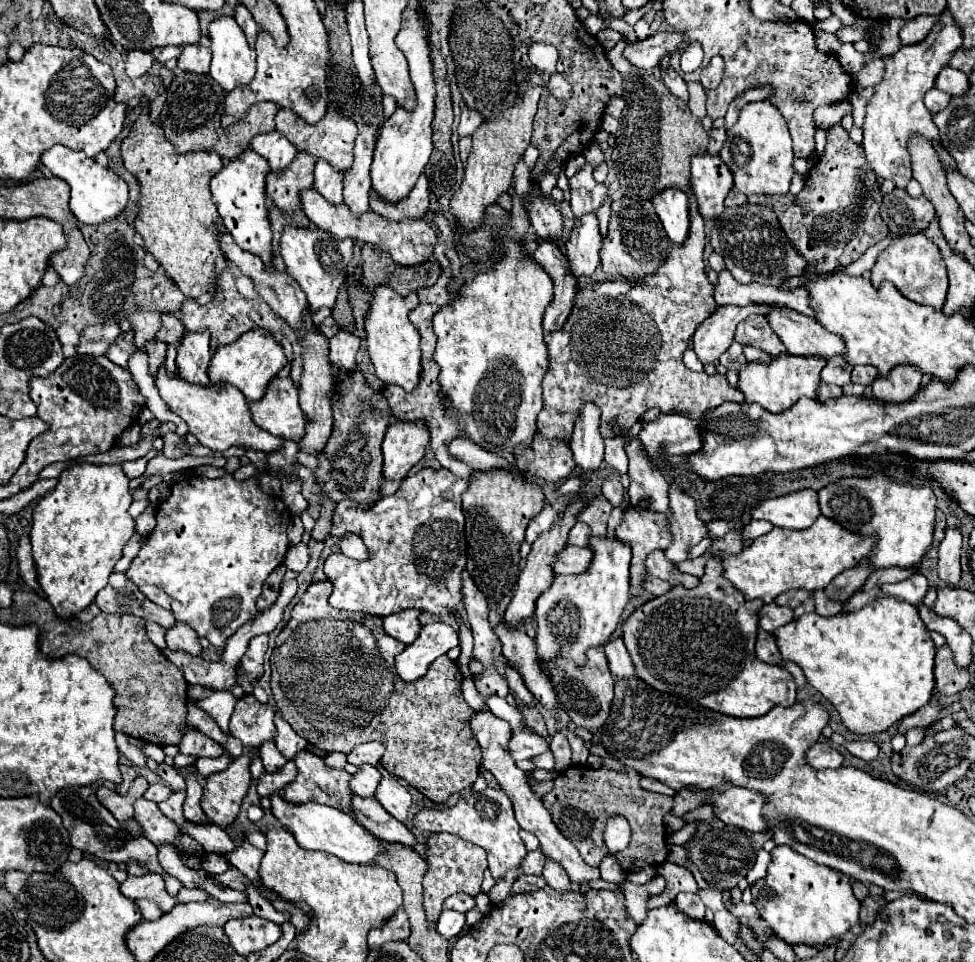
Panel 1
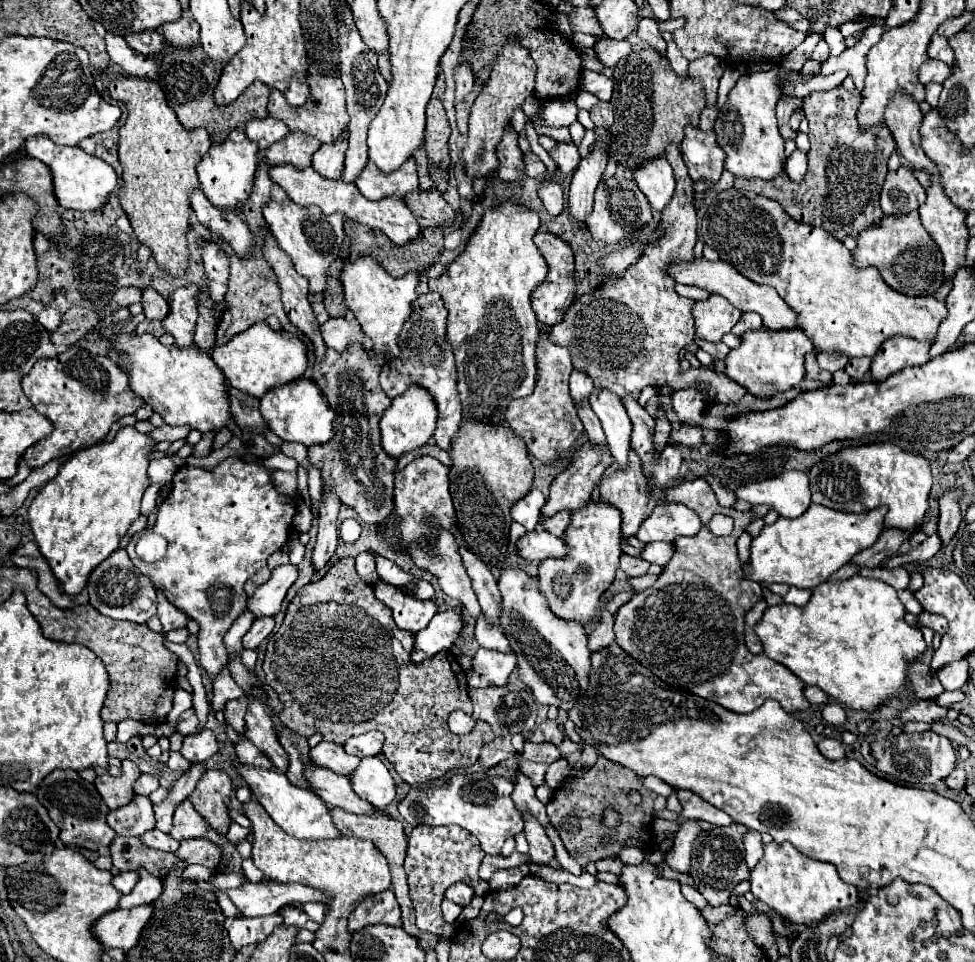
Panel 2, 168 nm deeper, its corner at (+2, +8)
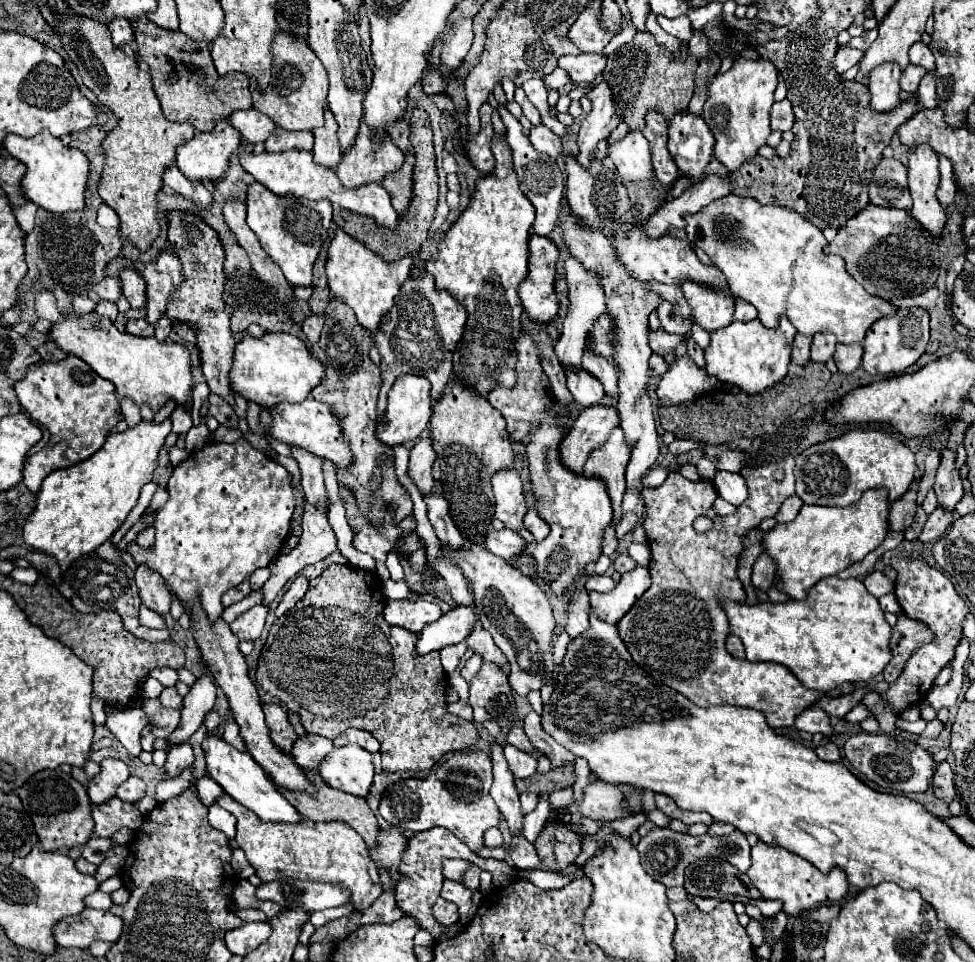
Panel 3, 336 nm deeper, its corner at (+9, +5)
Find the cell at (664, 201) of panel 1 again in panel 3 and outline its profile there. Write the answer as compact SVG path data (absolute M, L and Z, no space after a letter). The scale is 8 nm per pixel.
M627 133L619 143L609 147L609 155L625 181L653 187L655 169L649 141L643 137L643 133Z

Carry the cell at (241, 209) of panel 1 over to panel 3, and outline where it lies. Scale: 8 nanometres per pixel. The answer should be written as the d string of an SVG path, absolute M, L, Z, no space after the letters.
M217 121L209 133L195 137L177 149L177 167L189 181L219 181L229 169L229 157L239 149L241 135L229 121Z

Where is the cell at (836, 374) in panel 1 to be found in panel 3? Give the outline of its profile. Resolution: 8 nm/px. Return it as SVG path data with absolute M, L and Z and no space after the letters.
M819 333L813 337L813 351L811 351L811 361L817 363L827 363L837 347L837 339L831 333Z

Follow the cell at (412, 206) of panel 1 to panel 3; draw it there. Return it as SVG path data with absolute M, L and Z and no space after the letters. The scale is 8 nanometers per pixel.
M361 121L361 127L359 127L359 137L353 145L353 149L349 153L343 153L343 159L341 159L341 165L337 167L337 175L341 179L341 183L347 187L347 189L357 189L361 185L369 185L369 183L381 183L387 175L391 173L397 173L405 163L405 155L403 151L387 137L385 141L375 141L373 135L369 133L367 125Z

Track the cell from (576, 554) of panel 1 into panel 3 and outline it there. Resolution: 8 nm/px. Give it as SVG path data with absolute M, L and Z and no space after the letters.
M493 527L489 529L487 533L487 539L485 539L485 547L497 555L497 557L503 557L503 559L513 559L513 557L519 557L523 553L527 553L527 541L511 531L511 529L503 529L503 531L495 531Z

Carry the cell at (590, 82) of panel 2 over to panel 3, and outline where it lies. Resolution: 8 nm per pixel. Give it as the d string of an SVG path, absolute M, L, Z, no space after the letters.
M605 81L595 85L587 93L587 97L593 103L593 111L581 121L581 129L577 137L577 145L579 145L577 163L583 169L589 169L591 163L595 161L597 143L605 141L609 133L619 125L619 117L615 113L613 99L611 99L611 89L605 85Z

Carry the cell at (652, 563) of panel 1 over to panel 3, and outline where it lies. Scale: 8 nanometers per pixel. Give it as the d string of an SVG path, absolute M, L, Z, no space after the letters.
M609 525L603 534L602 554L615 555L617 547L619 547L619 539L615 535L614 527Z

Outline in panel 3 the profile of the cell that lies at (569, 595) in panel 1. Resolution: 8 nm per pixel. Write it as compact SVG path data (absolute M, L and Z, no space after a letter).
M543 419L541 427L531 435L527 445L533 495L537 497L537 511L549 523L551 533L533 547L535 571L539 583L557 597L565 597L575 581L585 575L585 567L595 563L601 555L603 533L613 519L613 509L605 485L573 475L559 461L559 443L563 439L563 423Z

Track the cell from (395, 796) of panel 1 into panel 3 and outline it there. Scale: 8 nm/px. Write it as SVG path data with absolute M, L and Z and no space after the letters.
M359 745L333 749L327 761L321 763L319 775L333 789L345 791L355 797L367 797L375 775L373 755Z

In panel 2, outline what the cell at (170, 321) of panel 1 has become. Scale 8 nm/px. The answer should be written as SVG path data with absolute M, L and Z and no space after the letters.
M154 288L142 290L142 308L148 320L162 320L168 314L168 302Z

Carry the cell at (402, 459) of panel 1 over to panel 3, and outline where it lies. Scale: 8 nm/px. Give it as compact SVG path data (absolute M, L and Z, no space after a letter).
M401 375L395 385L389 391L389 399L387 399L387 411L385 417L377 423L377 439L387 445L387 447L395 447L395 445L409 445L411 441L415 441L423 429L429 427L429 419L431 419L431 383L415 377L415 375Z

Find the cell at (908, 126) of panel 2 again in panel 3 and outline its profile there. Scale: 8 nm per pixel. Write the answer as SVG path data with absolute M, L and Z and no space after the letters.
M883 65L881 69L873 69L873 77L869 77L871 91L871 109L877 113L893 111L901 105L901 69L897 65Z

